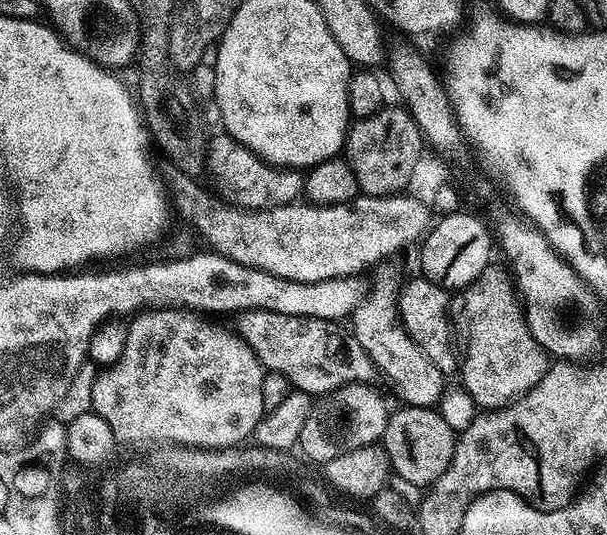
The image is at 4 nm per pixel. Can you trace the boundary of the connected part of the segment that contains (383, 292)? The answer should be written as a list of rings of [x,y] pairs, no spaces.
[[[378,271],[374,275],[374,283],[369,284],[365,299],[354,310],[352,316],[352,334],[360,341],[362,348],[368,353],[375,368],[386,374],[386,379],[394,383],[394,389],[402,398],[403,404],[412,407],[434,407],[442,395],[444,376],[428,357],[424,357],[424,349],[412,341],[412,337],[404,329],[398,317],[398,292],[400,282],[394,271]]]

